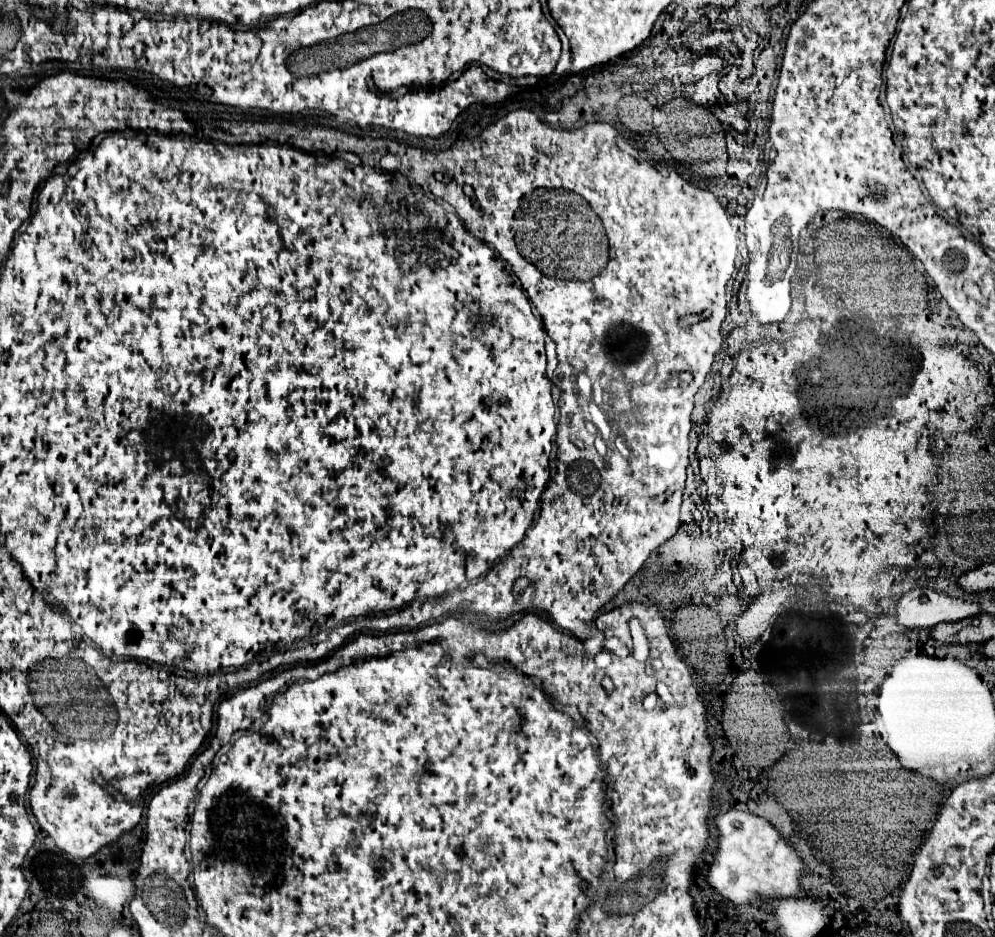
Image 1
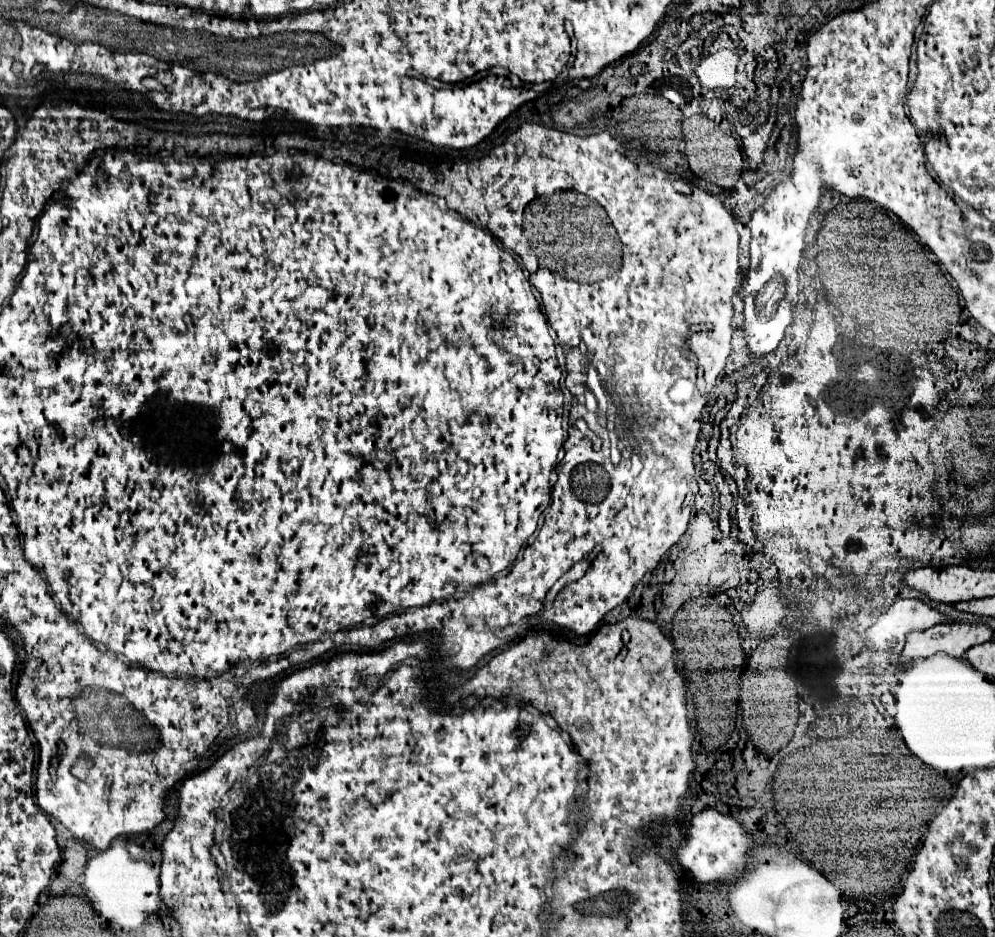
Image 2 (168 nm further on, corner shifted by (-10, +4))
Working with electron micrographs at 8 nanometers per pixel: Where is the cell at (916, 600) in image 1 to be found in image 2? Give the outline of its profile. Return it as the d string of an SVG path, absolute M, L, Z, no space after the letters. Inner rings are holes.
M897 599L885 613L883 625L879 619L867 629L865 645L873 651L899 653L905 645L905 637L911 631L925 631L941 623L943 615L919 599ZM879 631L883 631L883 643L879 643Z

